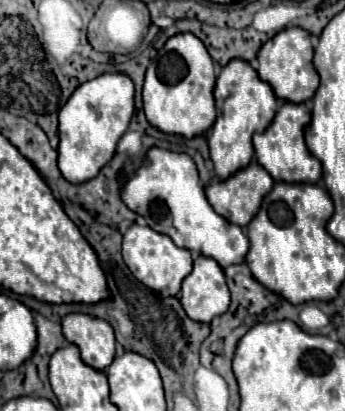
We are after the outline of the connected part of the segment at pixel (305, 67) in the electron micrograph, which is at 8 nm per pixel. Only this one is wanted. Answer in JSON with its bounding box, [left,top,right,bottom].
[258,28,318,102]

